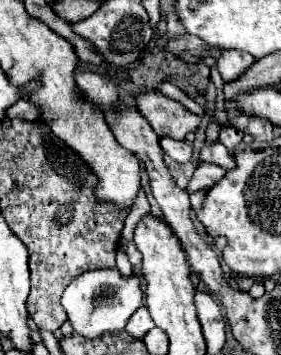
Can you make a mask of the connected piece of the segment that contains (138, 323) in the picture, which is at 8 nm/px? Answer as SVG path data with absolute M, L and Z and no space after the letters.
M142 306L142 308L138 308L138 312L134 312L134 314L130 316L130 320L128 320L128 324L126 324L124 330L126 330L130 336L134 336L134 338L144 338L144 334L146 334L148 330L152 330L152 328L154 328L154 320L150 318L148 308Z

